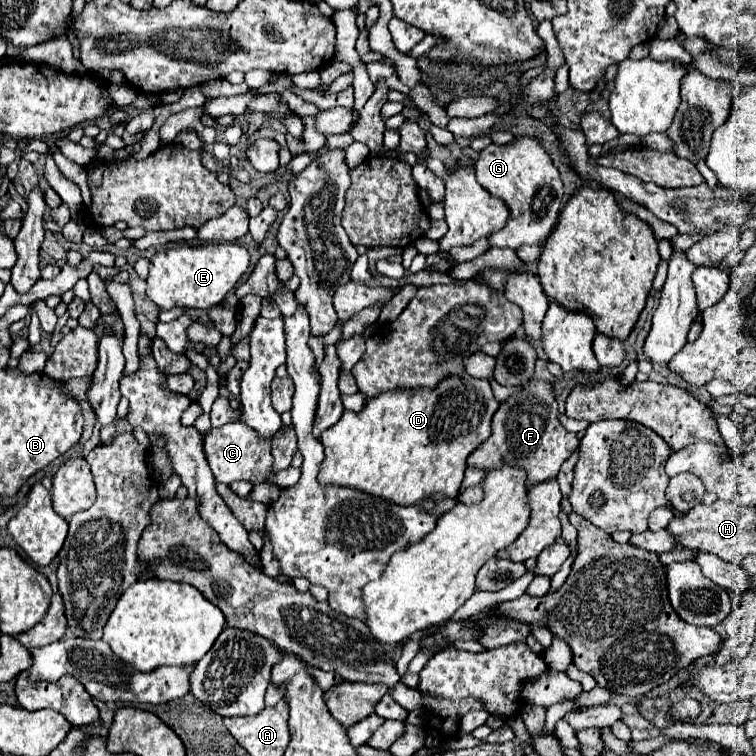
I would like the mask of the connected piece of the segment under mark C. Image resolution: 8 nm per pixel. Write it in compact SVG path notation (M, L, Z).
M240 421L228 423L220 429L210 429L208 433L202 433L202 445L206 453L206 461L216 475L218 481L222 483L234 483L240 479L246 479L250 483L266 483L268 475L272 473L272 437L270 439L258 439L256 431L250 431Z

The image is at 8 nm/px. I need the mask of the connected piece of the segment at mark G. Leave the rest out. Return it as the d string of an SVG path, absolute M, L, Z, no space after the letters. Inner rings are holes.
M522 137L508 145L488 145L476 161L476 179L492 197L504 201L510 211L506 227L488 235L492 247L520 249L522 245L540 245L552 233L564 191L558 169L538 141Z

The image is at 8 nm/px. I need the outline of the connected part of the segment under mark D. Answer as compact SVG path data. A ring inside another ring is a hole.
M454 375L444 379L436 389L398 389L386 391L366 403L360 413L344 411L342 419L320 435L326 447L326 463L320 471L320 483L324 487L354 487L378 499L394 505L424 505L424 511L434 511L436 493L456 499L468 455L478 449L486 437L490 437L490 421L500 403L492 395L492 387L486 379L472 379L470 375Z

